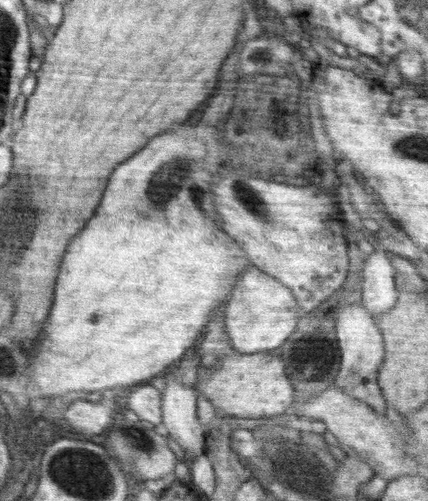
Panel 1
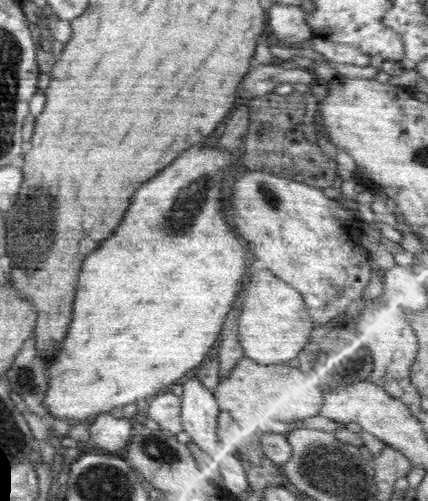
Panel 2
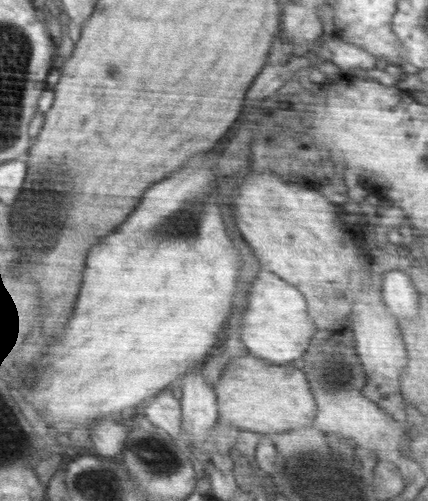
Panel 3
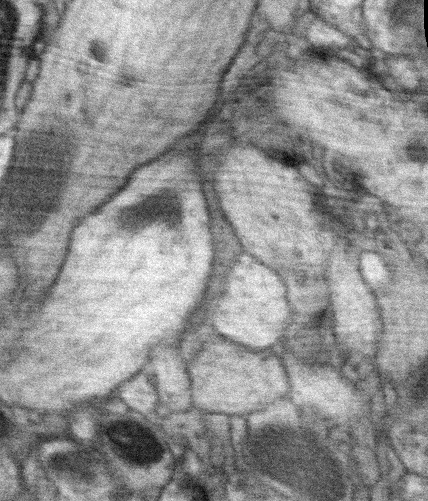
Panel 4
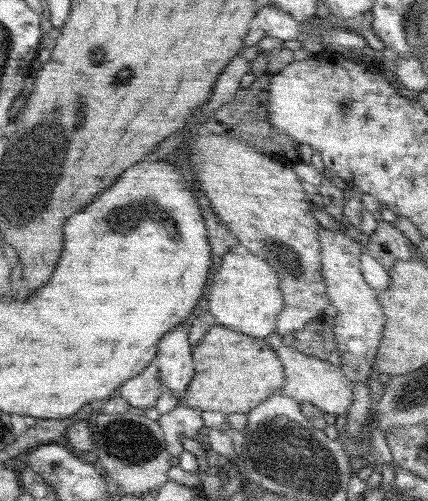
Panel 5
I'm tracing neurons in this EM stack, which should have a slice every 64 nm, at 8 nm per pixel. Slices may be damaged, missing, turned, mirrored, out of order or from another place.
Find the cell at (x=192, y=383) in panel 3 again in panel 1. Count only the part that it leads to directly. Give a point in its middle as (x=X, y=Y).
(x=179, y=404)

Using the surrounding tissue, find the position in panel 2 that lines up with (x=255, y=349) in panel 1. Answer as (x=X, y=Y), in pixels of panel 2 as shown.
(x=269, y=361)

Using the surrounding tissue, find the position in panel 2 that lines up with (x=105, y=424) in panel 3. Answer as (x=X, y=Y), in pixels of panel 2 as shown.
(x=106, y=423)

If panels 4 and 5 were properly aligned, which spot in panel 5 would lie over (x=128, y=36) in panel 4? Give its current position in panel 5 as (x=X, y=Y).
(x=125, y=35)

